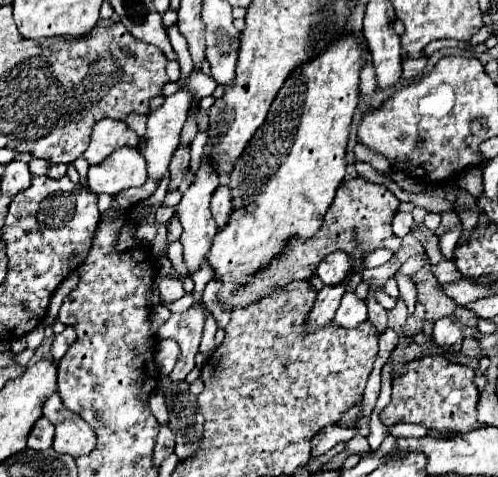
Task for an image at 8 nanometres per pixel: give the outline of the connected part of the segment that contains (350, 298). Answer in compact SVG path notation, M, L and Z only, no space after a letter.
M348 289L342 297L342 303L340 303L340 309L336 311L334 321L340 327L356 327L366 319L368 319L368 309L366 309L364 299L358 299L356 293Z

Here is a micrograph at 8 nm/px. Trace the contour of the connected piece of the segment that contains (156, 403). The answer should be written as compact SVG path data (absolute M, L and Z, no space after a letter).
M156 391L150 399L150 409L154 413L154 417L158 419L160 425L168 425L170 417L168 417L168 411L166 411L166 403L164 403L164 395L160 391Z

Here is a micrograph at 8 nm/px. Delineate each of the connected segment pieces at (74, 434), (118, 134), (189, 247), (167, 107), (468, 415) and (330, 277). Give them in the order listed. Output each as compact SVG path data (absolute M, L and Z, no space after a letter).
M52 393L46 399L44 417L56 425L56 437L54 437L54 445L52 445L56 453L70 455L74 459L92 453L92 449L96 445L96 437L94 437L90 425L86 425L86 421L82 421L78 415L70 413L62 405L62 399L58 397L58 393Z
M102 119L94 125L92 141L84 157L90 165L96 165L104 161L118 147L138 147L138 143L140 143L140 137L132 129L128 129L124 121Z
M202 157L200 161L200 169L196 173L196 181L188 187L188 191L184 191L184 197L180 201L180 205L176 207L176 213L178 213L178 219L184 227L184 233L180 237L182 245L184 245L184 263L188 267L188 271L196 271L204 261L206 261L206 253L210 251L210 243L218 231L214 219L212 219L212 213L210 213L210 197L214 193L214 189L218 189L220 185L220 179L218 179L218 173L212 165L212 159L210 157Z
M182 89L166 97L164 105L148 115L148 129L142 137L140 151L148 161L148 175L162 179L174 149L180 145L180 131L188 117L190 91Z
M428 353L418 357L402 367L392 383L392 399L386 409L380 411L382 425L390 427L396 423L422 423L440 431L444 435L456 433L466 435L478 427L476 405L478 405L478 387L474 385L474 369L468 365L458 365L450 355Z
M334 251L328 257L324 257L324 261L318 265L316 277L324 285L338 285L350 271L352 271L350 257L342 251Z

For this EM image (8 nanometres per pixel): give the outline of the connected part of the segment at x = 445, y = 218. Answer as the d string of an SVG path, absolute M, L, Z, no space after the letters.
M444 211L444 213L442 213L442 223L440 223L440 227L436 229L436 233L442 235L446 229L450 229L450 227L454 227L454 225L458 225L458 223L460 223L460 219L458 219L456 211Z

